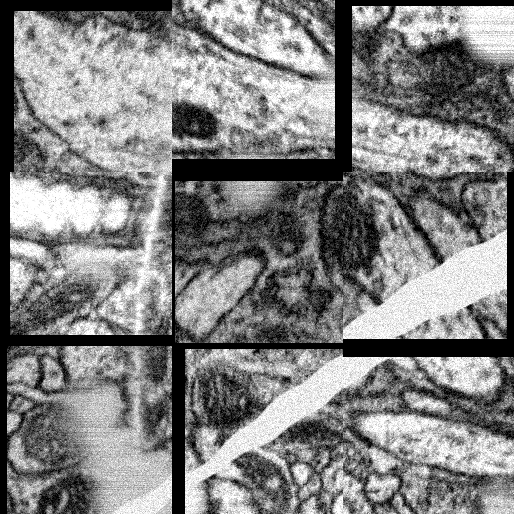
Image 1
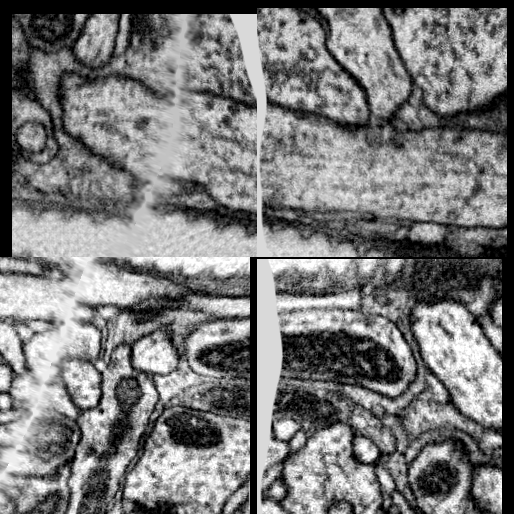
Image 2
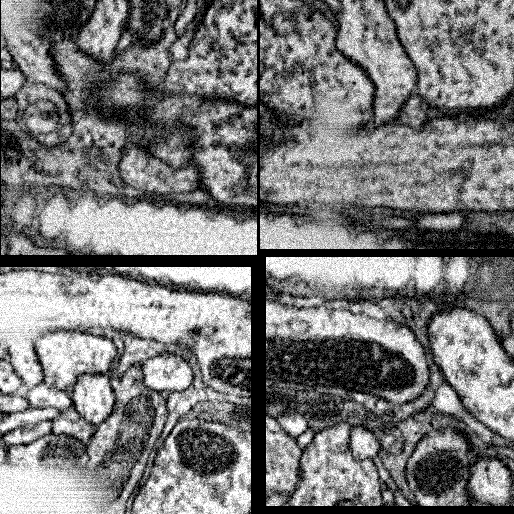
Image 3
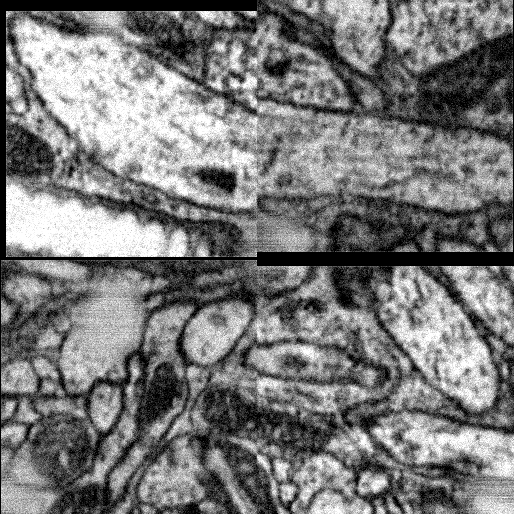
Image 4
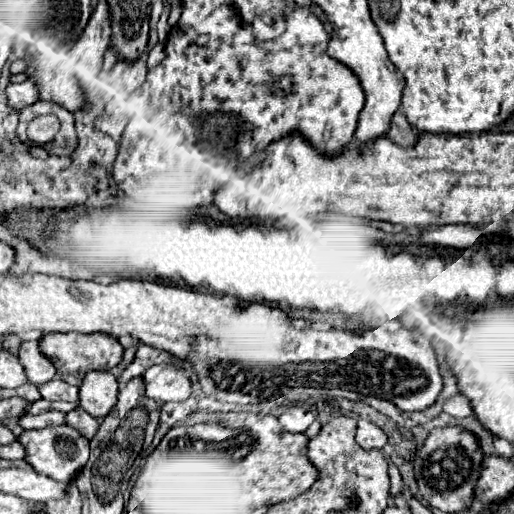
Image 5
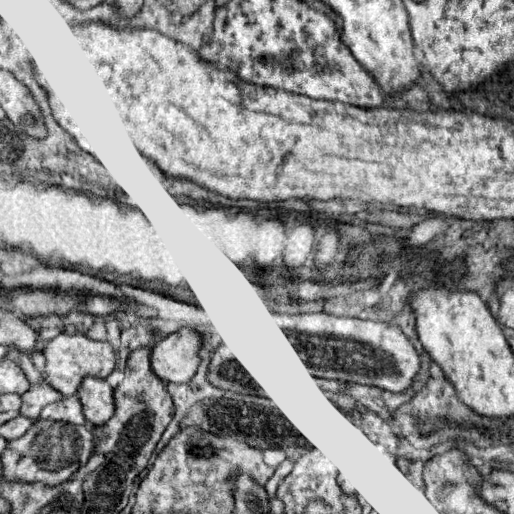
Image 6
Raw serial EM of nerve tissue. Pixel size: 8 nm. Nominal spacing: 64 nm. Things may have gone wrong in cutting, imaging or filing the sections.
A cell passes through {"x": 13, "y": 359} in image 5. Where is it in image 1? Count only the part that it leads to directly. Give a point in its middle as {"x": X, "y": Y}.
{"x": 23, "y": 369}

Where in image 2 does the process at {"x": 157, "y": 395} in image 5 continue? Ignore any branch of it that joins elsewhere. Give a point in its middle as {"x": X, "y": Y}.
{"x": 155, "y": 355}

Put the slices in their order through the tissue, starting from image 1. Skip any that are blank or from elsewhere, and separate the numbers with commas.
1, 4, 6, 2, 3, 5

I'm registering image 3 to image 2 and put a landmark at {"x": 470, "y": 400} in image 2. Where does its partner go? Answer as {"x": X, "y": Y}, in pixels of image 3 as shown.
{"x": 475, "y": 398}

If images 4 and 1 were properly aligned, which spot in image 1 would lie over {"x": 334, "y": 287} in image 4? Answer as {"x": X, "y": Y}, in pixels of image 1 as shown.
{"x": 337, "y": 260}

